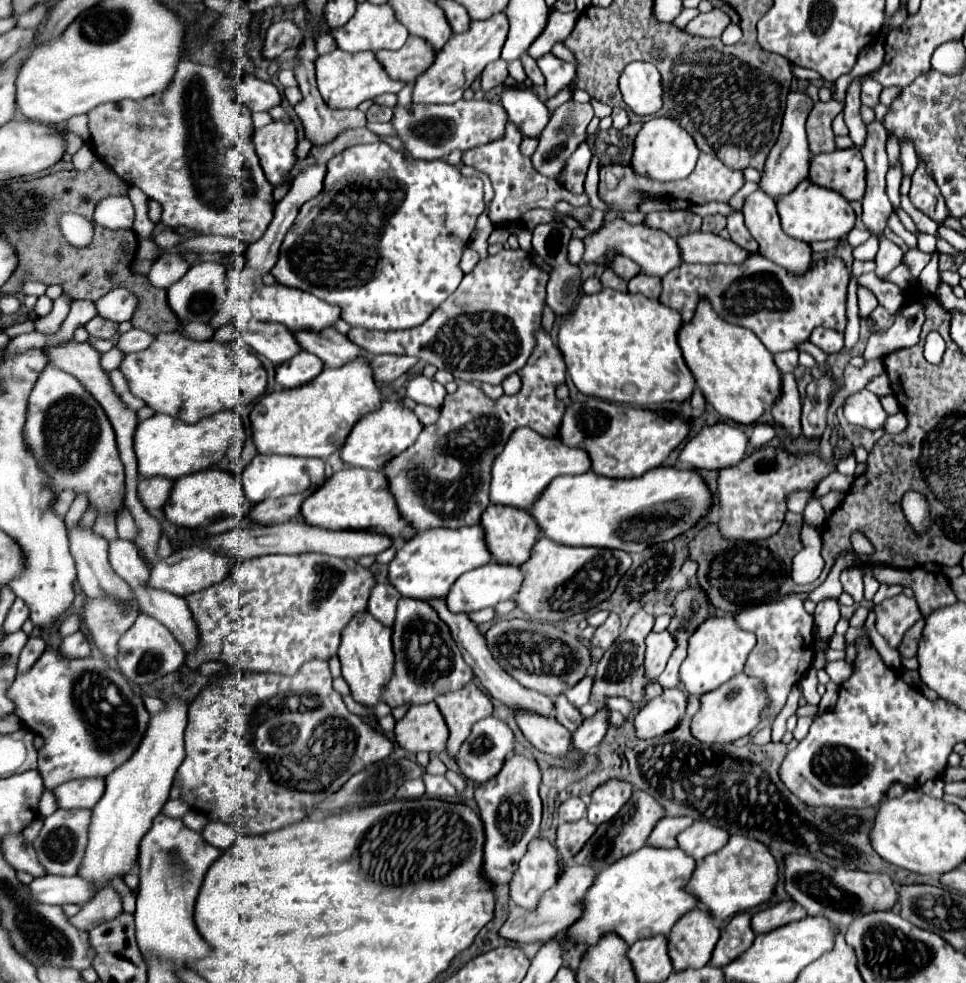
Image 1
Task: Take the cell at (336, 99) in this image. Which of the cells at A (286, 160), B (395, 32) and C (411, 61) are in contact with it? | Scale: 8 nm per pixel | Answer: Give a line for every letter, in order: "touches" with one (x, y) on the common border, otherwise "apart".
A: apart
B: touches (354, 52)
C: touches (385, 70)

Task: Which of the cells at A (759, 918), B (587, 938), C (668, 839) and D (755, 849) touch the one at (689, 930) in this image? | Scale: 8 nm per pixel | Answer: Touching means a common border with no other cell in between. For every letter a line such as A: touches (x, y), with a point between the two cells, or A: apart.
A: apart
B: touches (680, 917)
C: apart
D: touches (710, 914)

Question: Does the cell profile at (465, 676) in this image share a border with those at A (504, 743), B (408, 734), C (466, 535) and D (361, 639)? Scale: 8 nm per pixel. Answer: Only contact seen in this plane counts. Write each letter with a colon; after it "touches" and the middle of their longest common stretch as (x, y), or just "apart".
A: apart
B: touches (422, 703)
C: touches (415, 599)
D: touches (392, 663)

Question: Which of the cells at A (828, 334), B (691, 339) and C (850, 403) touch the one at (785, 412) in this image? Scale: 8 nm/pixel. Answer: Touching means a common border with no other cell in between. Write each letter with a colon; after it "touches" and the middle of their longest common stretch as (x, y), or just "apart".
A: apart
B: touches (781, 392)
C: apart

